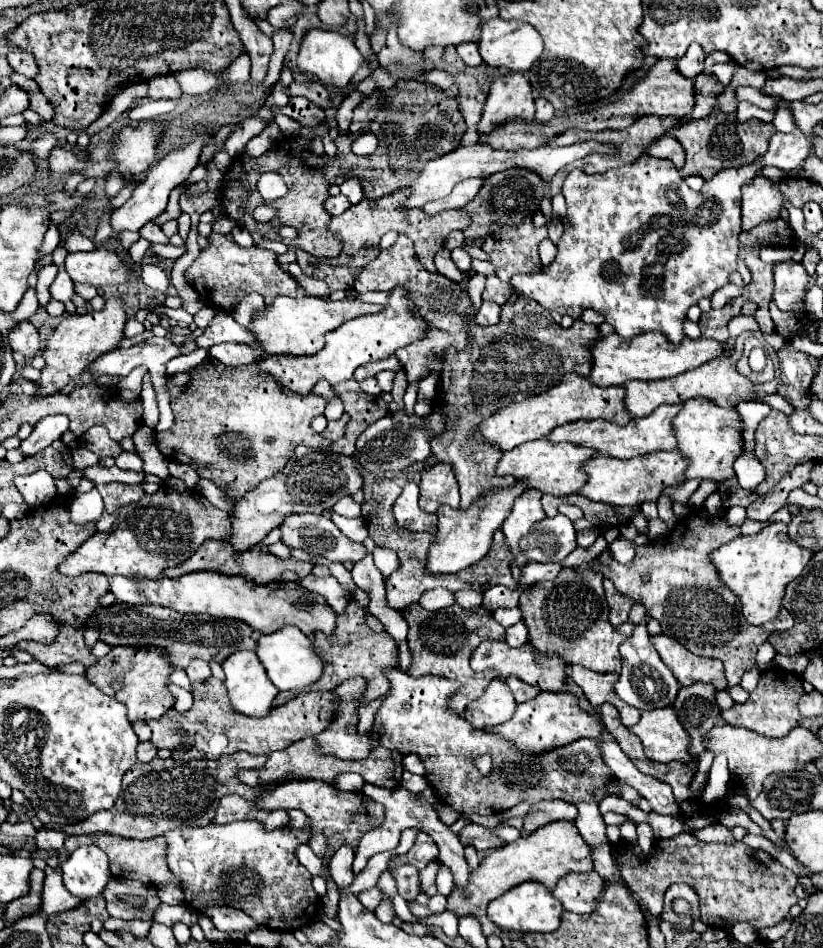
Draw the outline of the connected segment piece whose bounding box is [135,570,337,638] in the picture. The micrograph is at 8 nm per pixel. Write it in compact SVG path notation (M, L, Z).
M191 572L179 578L135 578L143 586L147 600L157 606L165 606L183 614L209 614L215 618L237 618L247 622L255 632L271 634L287 624L297 626L303 634L313 636L321 630L327 638L335 628L335 612L325 604L325 600L313 592L303 590L297 582L271 582L271 584L251 584L243 576L225 576L219 572Z

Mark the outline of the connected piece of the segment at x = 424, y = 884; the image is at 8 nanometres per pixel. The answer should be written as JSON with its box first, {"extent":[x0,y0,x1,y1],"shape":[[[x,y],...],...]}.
{"extent":[419,858,442,896],"shape":[[[438,858],[431,861],[425,868],[419,872],[421,874],[421,892],[427,896],[434,896],[437,894],[435,890],[435,874],[438,874],[442,864]]]}

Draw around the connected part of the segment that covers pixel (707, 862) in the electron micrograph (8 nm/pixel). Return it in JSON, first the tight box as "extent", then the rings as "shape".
{"extent":[613,832,799,930],"shape":[[[681,832],[679,836],[655,842],[651,854],[643,854],[641,848],[633,844],[633,852],[617,846],[613,858],[623,858],[623,862],[619,862],[623,880],[635,896],[645,902],[653,916],[661,914],[663,896],[667,888],[677,882],[685,882],[695,888],[699,896],[701,922],[711,928],[723,928],[723,922],[725,928],[731,928],[737,922],[749,922],[757,930],[763,930],[787,918],[789,908],[799,902],[795,896],[795,874],[769,854],[757,852],[743,842],[709,844],[697,840],[691,832]]]}

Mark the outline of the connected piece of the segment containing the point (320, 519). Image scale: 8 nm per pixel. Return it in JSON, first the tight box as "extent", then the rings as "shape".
{"extent":[281,514,367,562],"shape":[[[305,514],[305,516],[287,516],[285,522],[281,524],[281,530],[283,530],[283,544],[291,546],[291,548],[301,548],[305,550],[307,554],[311,556],[323,556],[331,562],[359,562],[367,556],[367,550],[363,544],[357,544],[357,542],[351,542],[343,532],[339,532],[339,528],[331,522],[331,518],[327,516],[317,516],[317,514]]]}

